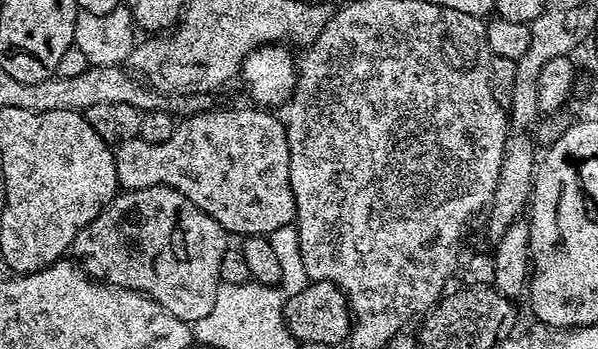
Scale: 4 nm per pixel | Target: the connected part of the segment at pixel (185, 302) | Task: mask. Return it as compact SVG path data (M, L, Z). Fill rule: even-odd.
M170 187L126 189L115 194L110 204L91 223L84 225L80 233L76 233L72 255L77 266L91 279L147 295L168 313L172 313L172 317L193 325L200 321L200 317L208 317L208 313L212 313L212 305L216 305L220 261L228 249L226 239L228 232L180 192Z

